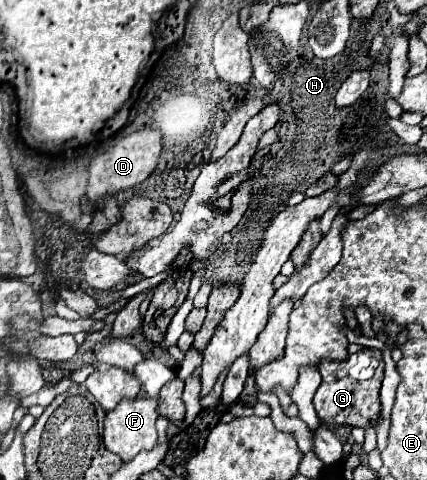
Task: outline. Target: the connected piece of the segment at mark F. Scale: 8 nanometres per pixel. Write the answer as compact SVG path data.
M137 397L135 401L123 399L113 411L107 413L105 417L105 429L103 429L103 445L117 453L123 461L131 461L131 457L135 457L139 451L149 451L157 445L157 429L155 429L155 421L157 421L157 401L149 399L149 397Z

